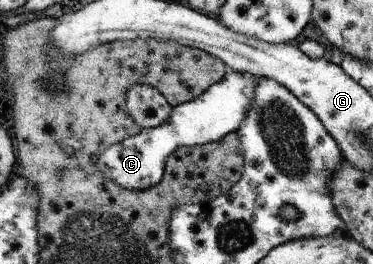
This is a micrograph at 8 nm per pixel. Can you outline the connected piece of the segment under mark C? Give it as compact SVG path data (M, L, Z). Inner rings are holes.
M229 70L223 79L203 92L198 98L171 109L170 118L153 129L141 132L112 146L98 159L98 168L105 177L116 181L128 190L146 190L162 180L167 156L178 147L202 146L221 139L238 130L240 123L251 109L257 78L247 73Z

